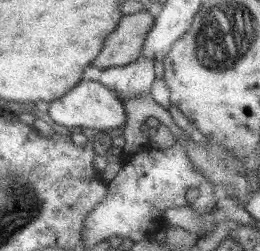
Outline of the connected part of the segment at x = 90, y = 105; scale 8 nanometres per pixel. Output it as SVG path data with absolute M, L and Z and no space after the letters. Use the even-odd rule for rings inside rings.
M93 80L77 83L63 96L55 98L48 103L46 113L55 124L66 126L68 129L74 126L81 128L93 128L93 130L107 131L112 128L119 128L126 122L126 112L123 99L117 97L115 92Z

